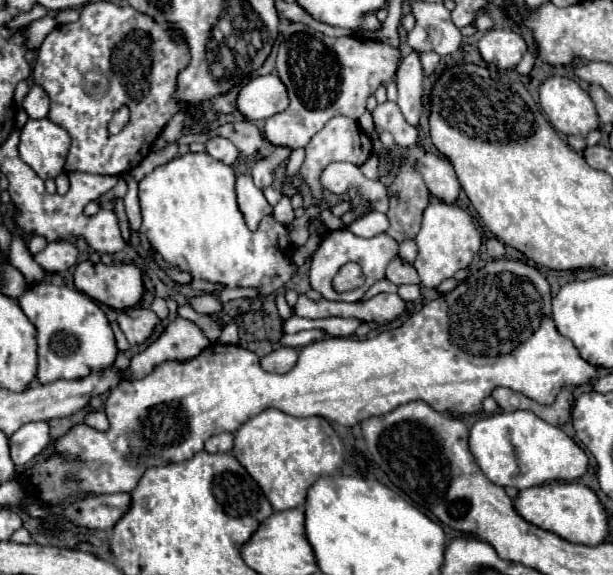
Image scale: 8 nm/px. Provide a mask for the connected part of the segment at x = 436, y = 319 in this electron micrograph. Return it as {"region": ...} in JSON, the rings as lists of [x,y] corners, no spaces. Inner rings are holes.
{"region":[[[493,260],[481,270],[469,274],[451,294],[427,302],[395,330],[365,340],[325,338],[305,346],[299,354],[299,362],[287,374],[265,372],[255,352],[229,344],[211,344],[191,360],[165,360],[149,376],[123,380],[111,390],[105,402],[105,412],[111,424],[107,432],[97,432],[85,424],[71,428],[57,440],[57,456],[17,474],[17,478],[25,480],[27,492],[33,498],[53,506],[75,492],[131,492],[147,470],[147,464],[137,462],[139,456],[151,456],[163,466],[185,462],[201,452],[205,440],[211,436],[221,432],[235,434],[249,418],[267,408],[277,408],[291,416],[323,416],[343,426],[355,426],[357,422],[387,414],[399,404],[411,400],[423,400],[437,412],[475,414],[497,386],[507,386],[539,404],[553,404],[563,386],[575,388],[589,384],[595,376],[597,368],[585,362],[573,342],[557,332],[551,318],[551,292],[545,276],[535,266],[519,260]],[[119,436],[123,436],[127,444],[119,444]]]}

